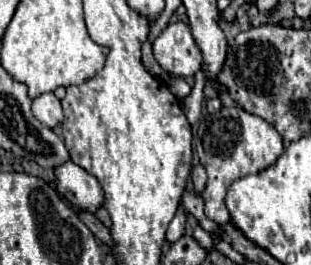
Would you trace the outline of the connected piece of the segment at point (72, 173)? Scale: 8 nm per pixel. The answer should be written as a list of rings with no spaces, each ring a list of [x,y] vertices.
[[[68,162],[56,168],[58,192],[76,208],[88,210],[96,214],[104,206],[104,190],[100,190],[100,182],[84,168],[74,162]]]

